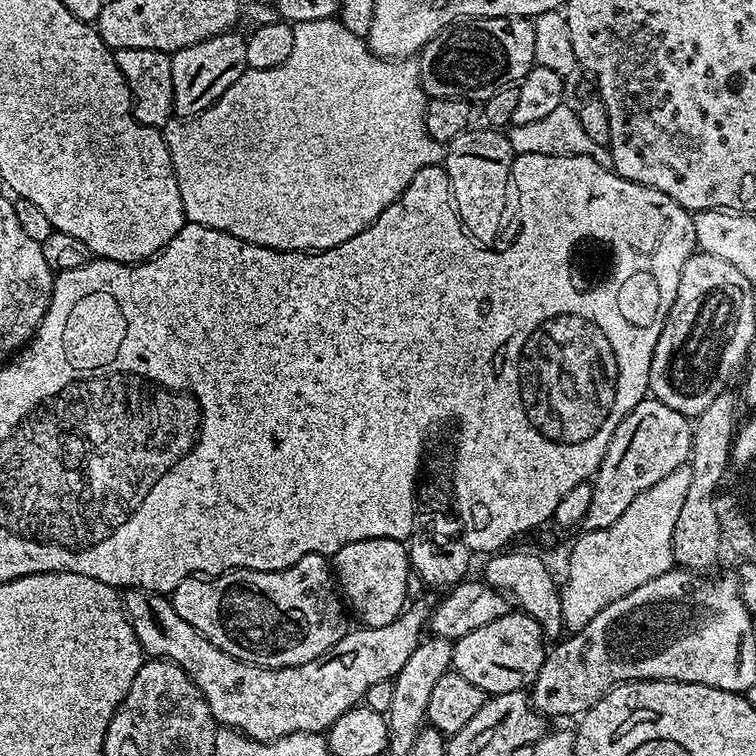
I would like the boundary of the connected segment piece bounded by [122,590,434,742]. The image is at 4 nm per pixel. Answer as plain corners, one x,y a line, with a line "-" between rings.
128,590
123,593
124,612
128,615
130,626
140,643
140,649
145,657
169,660
177,664
189,678
191,678
210,706
212,716
217,725
228,730
243,732
251,740
271,742
289,736
295,732
323,732
327,733
342,714
357,707
363,701
366,690
377,682
393,681
410,659
415,648
422,641
420,631
425,631
429,623
433,601
421,598
411,601
396,621
388,626
368,628
353,627
338,643
330,646
326,654
314,658
310,662
302,662
302,666
289,668
263,668
257,664
247,664
214,646
190,622
178,618
171,599
160,594
149,594
139,590

